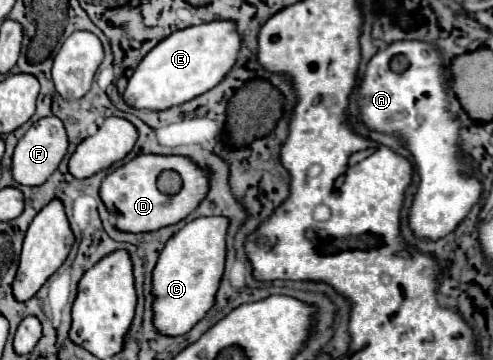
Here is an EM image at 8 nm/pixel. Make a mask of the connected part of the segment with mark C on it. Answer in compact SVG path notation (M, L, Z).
M200 217L186 223L176 235L168 239L152 273L154 325L160 333L188 333L216 303L216 293L224 275L228 227L228 217Z

